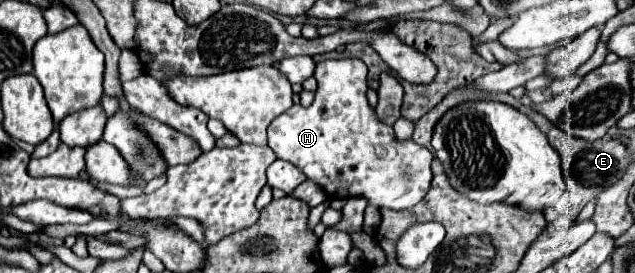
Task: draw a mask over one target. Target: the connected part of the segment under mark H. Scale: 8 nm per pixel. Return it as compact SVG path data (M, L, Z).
M328 59L316 65L314 79L318 81L314 103L304 109L292 105L282 117L276 117L268 127L268 145L274 153L296 165L308 179L318 183L332 199L366 197L378 209L408 209L416 205L430 189L432 153L414 141L396 141L394 129L378 121L366 99L368 67L360 59Z

